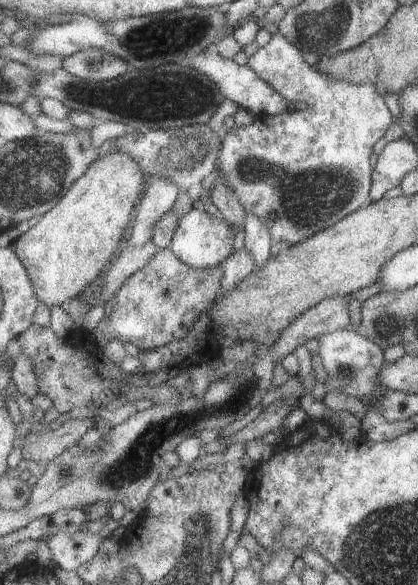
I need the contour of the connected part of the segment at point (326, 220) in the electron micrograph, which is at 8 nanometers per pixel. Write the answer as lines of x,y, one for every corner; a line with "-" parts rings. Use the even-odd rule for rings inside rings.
279,32
274,33
268,44
250,56
247,65
258,74
258,78
273,86
286,99
306,102
308,108
276,116
255,117
250,126
224,130
218,174
234,190
244,210
268,226
274,243
282,242
283,247
298,244
309,236
333,227
336,222
369,202
372,149
385,136
395,116
384,103
384,94
377,89
377,85
371,82
348,84
320,74
304,62
302,52

